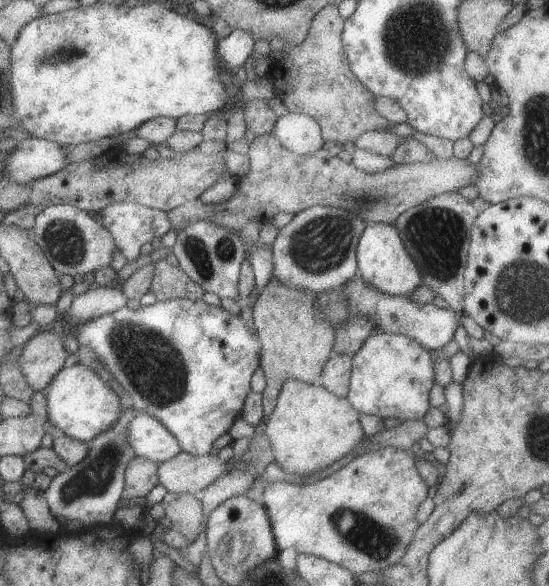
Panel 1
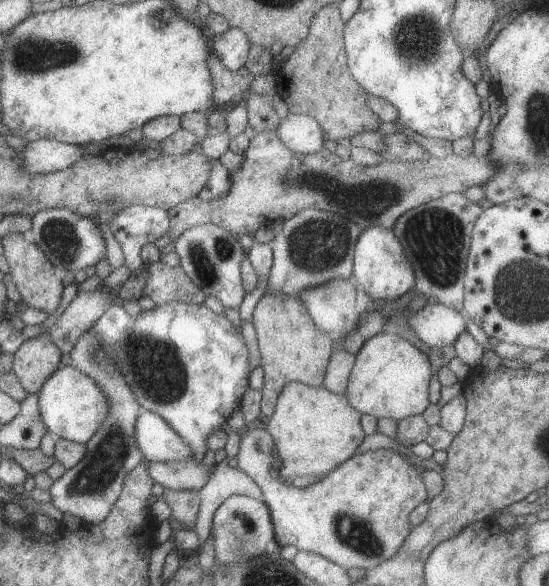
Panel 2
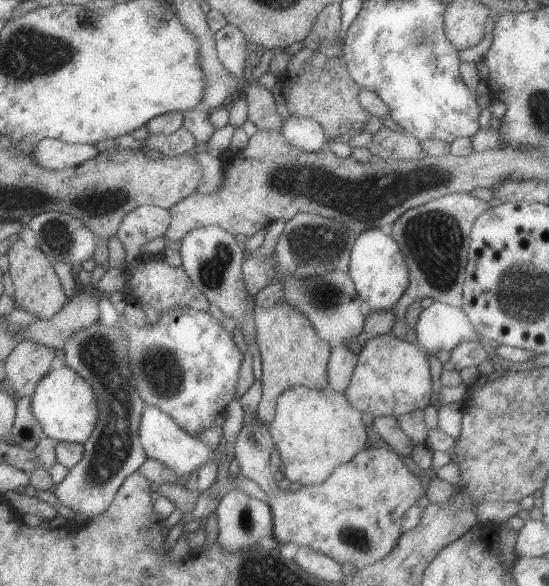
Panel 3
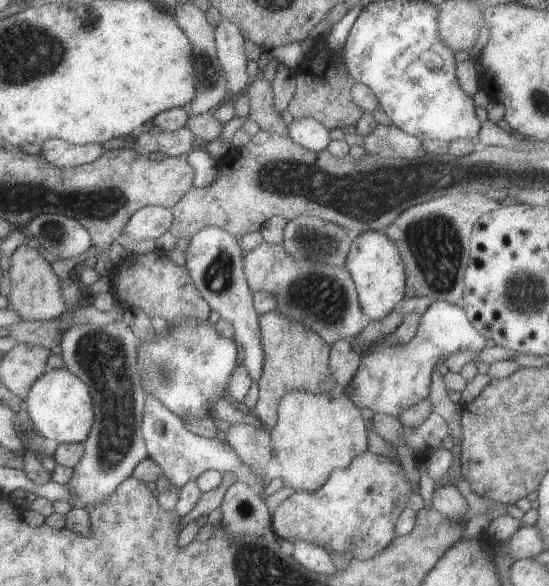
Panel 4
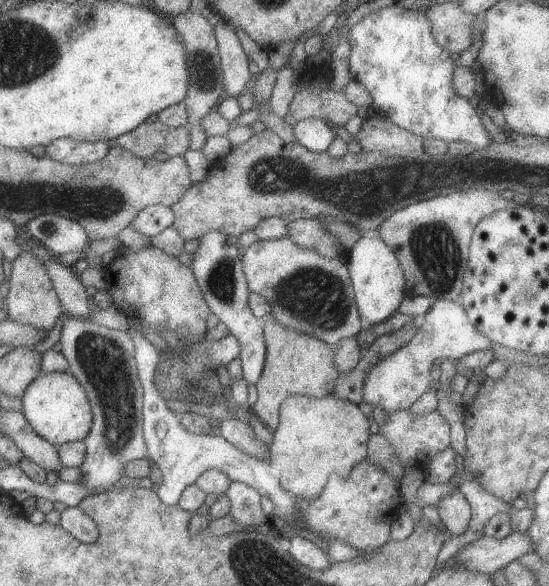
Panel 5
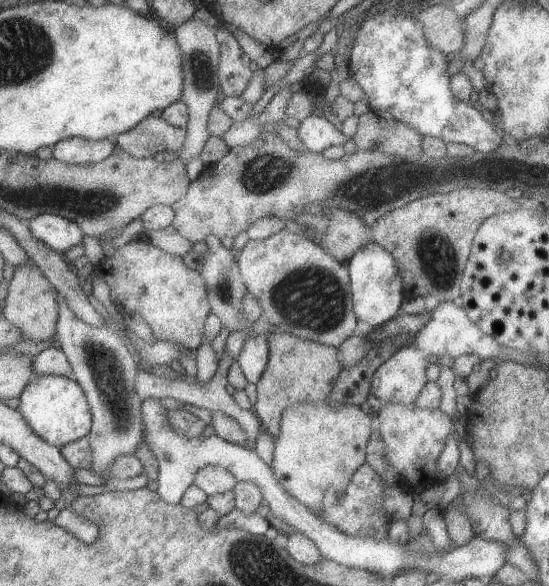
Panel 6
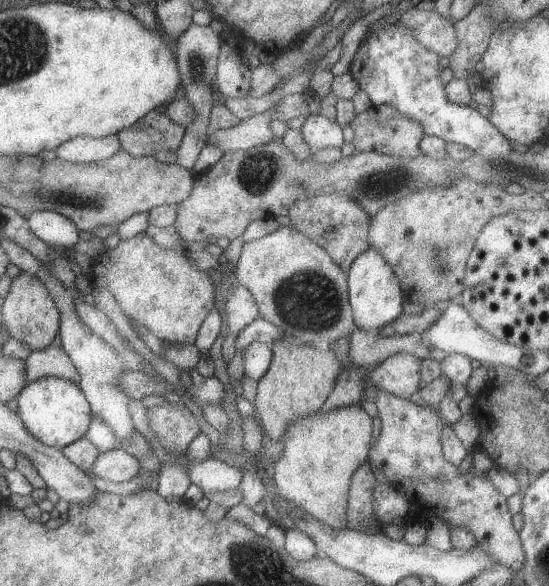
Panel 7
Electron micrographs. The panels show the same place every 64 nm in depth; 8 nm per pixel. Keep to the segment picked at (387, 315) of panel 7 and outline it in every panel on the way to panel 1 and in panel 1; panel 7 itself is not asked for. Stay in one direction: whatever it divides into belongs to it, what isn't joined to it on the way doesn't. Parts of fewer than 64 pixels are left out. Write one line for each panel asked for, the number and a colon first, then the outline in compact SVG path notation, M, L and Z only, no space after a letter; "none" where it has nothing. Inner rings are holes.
1: M373 224L363 230L357 246L357 268L359 268L357 276L361 276L367 284L377 288L379 292L391 296L411 296L413 290L423 284L421 270L409 256L395 224Z
2: M371 226L367 230L361 230L359 240L355 244L355 254L353 254L353 282L357 288L363 288L365 294L369 296L371 302L397 302L401 296L407 296L415 288L415 272L405 256L397 236L393 230L381 228L381 226Z
3: M379 228L367 230L357 236L351 248L351 260L349 260L347 274L355 284L359 300L369 304L369 312L391 310L401 300L401 296L405 294L409 286L409 268L407 268L405 256L401 254L399 244L393 240L391 234L385 234Z
4: M367 232L367 234L359 234L357 238L353 236L345 270L351 274L355 282L359 306L369 320L383 320L391 310L397 310L401 300L405 298L407 282L405 282L403 258L395 248L395 244L381 232Z
5: M361 236L345 254L345 266L351 276L351 284L355 290L357 310L365 324L379 324L387 320L393 312L397 312L399 302L405 298L405 274L395 256L395 252L383 242L381 236L367 238Z
6: M367 242L363 248L355 250L355 254L345 262L351 280L351 300L355 316L359 318L361 328L375 330L381 328L387 320L397 316L397 310L403 302L403 278L393 256L379 246L377 242Z

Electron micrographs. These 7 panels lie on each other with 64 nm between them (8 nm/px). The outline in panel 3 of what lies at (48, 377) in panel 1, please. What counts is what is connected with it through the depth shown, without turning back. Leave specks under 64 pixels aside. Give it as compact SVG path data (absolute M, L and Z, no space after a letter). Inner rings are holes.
M19 340L17 348L3 360L5 380L9 380L21 398L31 398L37 384L51 370L55 350L33 340Z

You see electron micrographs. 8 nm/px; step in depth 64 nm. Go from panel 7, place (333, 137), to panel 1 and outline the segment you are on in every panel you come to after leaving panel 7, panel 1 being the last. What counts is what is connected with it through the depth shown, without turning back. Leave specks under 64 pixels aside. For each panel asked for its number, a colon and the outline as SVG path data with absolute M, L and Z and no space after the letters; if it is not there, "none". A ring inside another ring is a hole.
1: M283 114L277 118L273 132L283 148L287 148L293 154L307 156L317 150L321 150L323 136L321 136L321 126L317 124L315 118L307 114Z
2: M289 114L281 118L277 126L277 136L281 142L297 154L315 154L323 148L323 128L311 116Z
3: M291 116L287 120L283 120L283 128L281 134L285 136L285 140L303 150L303 152L319 152L323 148L327 148L327 136L323 134L321 124L317 124L313 118L303 118L303 116Z
4: M293 118L293 122L287 126L287 130L289 130L287 138L291 138L295 144L307 148L309 152L323 152L333 138L333 134L321 122L313 120L313 118L299 118L299 120Z
5: M307 118L307 120L299 120L293 126L293 134L295 134L295 142L305 146L311 152L327 152L329 144L335 140L335 130L325 124L323 120L317 118Z
6: M311 114L309 118L305 118L299 128L297 128L297 136L303 142L305 150L315 152L315 154L323 154L327 148L331 146L343 146L349 138L343 136L341 132L337 132L327 120L325 116L315 116Z

